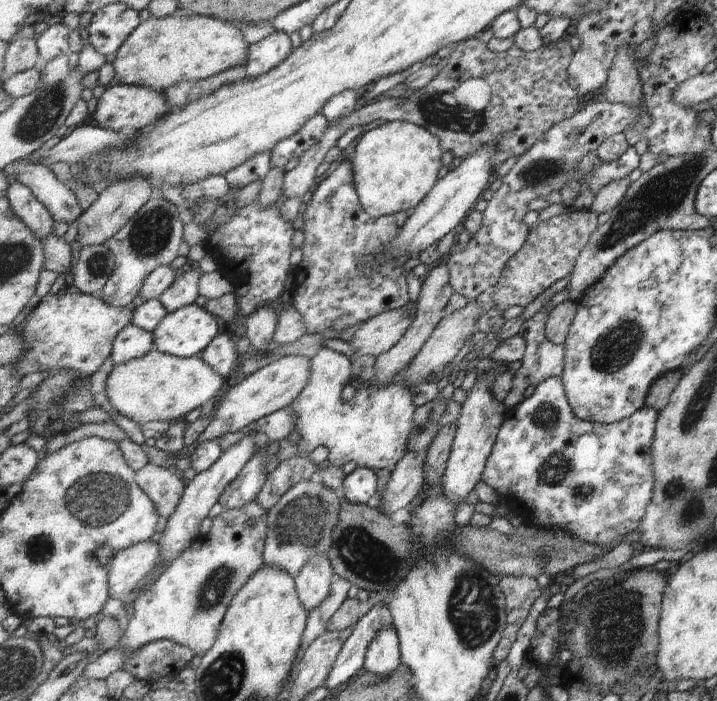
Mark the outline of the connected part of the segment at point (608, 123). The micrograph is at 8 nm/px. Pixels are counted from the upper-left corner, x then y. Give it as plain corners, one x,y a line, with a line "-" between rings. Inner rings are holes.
593,99
589,102
589,106
585,108
579,108
579,110
570,118
564,121
561,121
559,124
556,124
555,127
551,128
550,131
547,131
545,135
542,136
541,139
539,139
525,154
522,154
518,159
516,160
516,163
512,166
510,171
501,178
502,185
496,190
496,192
493,194
492,199
488,202
487,208
484,210
484,219
482,227
478,230
478,233
475,234
475,236
472,236
472,238
466,242
455,246
455,248
452,249
452,251
447,255
448,261
447,266
450,270
450,281
453,285
453,288
455,292
461,294
461,296
464,296
467,300
474,301
475,298
479,298
483,292
487,292
487,290
491,290
494,288
494,286
500,281
500,278
502,277
503,271
505,266
507,266
507,262
525,246
525,243
527,242
527,237
530,233
530,228
525,225
525,222
523,222
523,218
525,218
525,214
529,212
529,204
535,200
535,198
543,198
546,200
546,198
549,198
553,192
561,192
561,188
565,188
571,180
580,180
581,173
579,170
579,162
587,156
587,152
593,152
593,150
598,150
599,147
602,146
602,142
604,140
610,139
611,136
617,133
621,133
622,130
631,123
637,123
638,119
638,110
641,108
639,107
628,107
627,105
621,104
621,103
610,103
607,101
603,101
601,99

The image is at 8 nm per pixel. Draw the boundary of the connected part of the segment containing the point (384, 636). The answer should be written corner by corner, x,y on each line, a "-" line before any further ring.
388,623
377,631
364,664
367,671
382,677
392,675
403,664
400,638
393,625

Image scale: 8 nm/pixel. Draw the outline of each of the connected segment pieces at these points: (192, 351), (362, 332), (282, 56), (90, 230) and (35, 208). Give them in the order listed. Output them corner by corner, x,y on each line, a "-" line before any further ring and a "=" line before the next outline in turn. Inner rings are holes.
193,303
167,313
153,333
159,351
176,357
195,357
220,332
223,322
205,306
=
411,304
378,314
368,320
352,337
349,345
354,356
375,355
389,352
410,330
415,317
=
275,31
271,36
250,45
250,54
246,64
249,77
256,77
269,72
281,64
293,50
291,36
283,31
=
143,177
121,179
107,187
94,203
77,220
78,233
75,239
83,247
105,245
152,199
150,182
=
19,181
11,182
8,188
8,199
17,216
38,239
44,242
49,235
56,232
54,217
27,185

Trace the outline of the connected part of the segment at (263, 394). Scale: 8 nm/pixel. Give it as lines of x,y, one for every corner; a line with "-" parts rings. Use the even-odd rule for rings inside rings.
287,355
280,358
261,370
252,374
246,381
235,385
226,395
220,403
215,407
215,418
213,418
211,426
201,435
200,442
211,441
218,439
219,436
230,432
237,432
242,428
245,428
251,423
257,422
259,419
273,414
278,410
290,407
295,399
302,394
303,389
310,383
312,373
312,359
305,355

